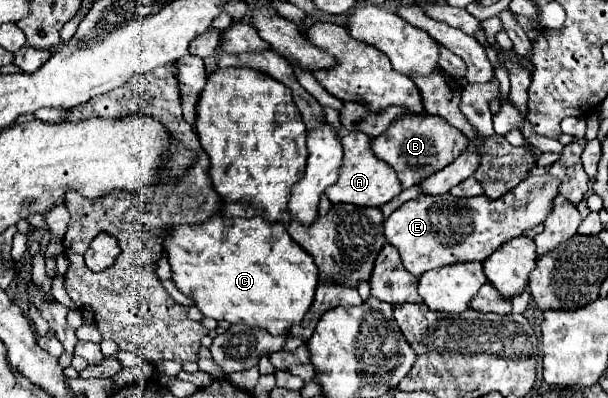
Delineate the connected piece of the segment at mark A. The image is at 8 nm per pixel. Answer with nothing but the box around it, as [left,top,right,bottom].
[325,132,403,208]

